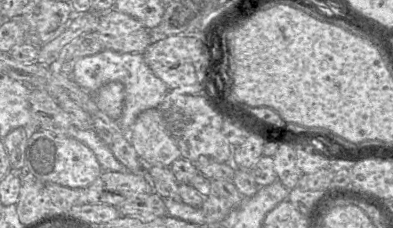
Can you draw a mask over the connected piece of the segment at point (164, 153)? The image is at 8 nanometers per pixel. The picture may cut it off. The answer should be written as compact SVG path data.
M158 108L141 112L128 131L128 140L145 166L170 167L181 158Z

